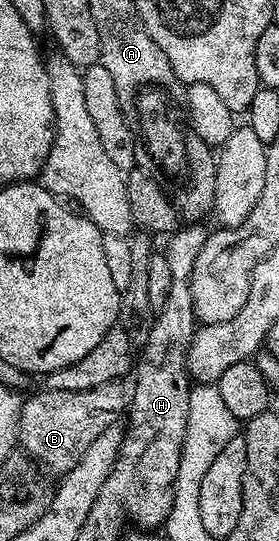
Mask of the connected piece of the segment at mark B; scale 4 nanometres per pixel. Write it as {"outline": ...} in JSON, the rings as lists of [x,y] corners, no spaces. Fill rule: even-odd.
{"outline":[[[122,382],[97,385],[97,389],[85,389],[77,393],[40,389],[36,395],[28,394],[19,411],[17,443],[44,472],[56,471],[56,476],[67,474],[79,458],[93,445],[99,434],[112,426],[115,411],[128,406],[128,392],[123,392]]]}

